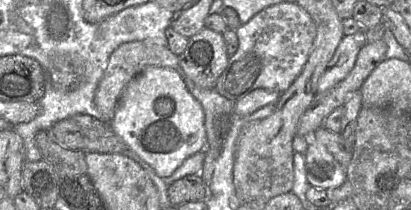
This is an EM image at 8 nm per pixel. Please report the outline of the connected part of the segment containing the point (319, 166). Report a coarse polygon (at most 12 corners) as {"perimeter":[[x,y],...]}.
{"perimeter":[[306,137],[310,186],[335,189],[344,168],[321,143]]}

